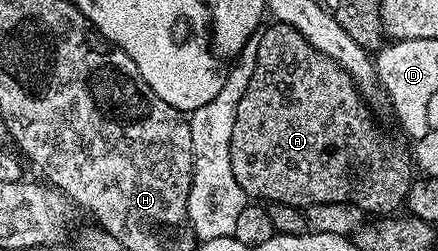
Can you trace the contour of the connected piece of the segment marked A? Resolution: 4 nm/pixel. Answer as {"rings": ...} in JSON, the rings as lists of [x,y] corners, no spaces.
{"rings":[[[276,21],[270,24],[259,35],[259,39],[269,46],[266,51],[261,49],[257,52],[253,77],[259,82],[247,85],[247,93],[243,93],[243,106],[235,113],[235,129],[231,133],[231,141],[235,144],[235,181],[241,183],[250,200],[261,201],[265,195],[266,204],[282,203],[307,208],[324,203],[340,203],[344,199],[346,203],[359,205],[359,209],[373,217],[388,211],[400,212],[403,207],[402,189],[408,189],[415,178],[415,167],[410,156],[392,147],[377,132],[361,100],[362,92],[334,59],[319,53],[319,49],[309,44],[307,37],[303,37],[303,33],[291,25]]]}

